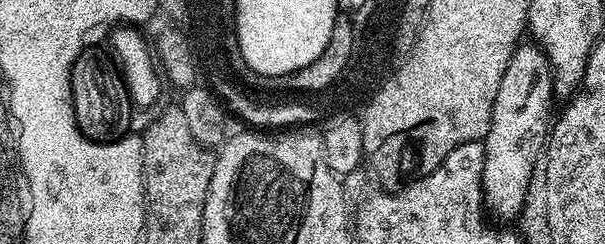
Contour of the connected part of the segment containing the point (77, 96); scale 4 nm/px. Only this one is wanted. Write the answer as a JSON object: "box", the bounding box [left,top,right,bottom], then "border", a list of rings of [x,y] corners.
{"box":[69,48,135,141],"border":[[[108,48],[82,49],[70,72],[69,86],[73,100],[73,117],[84,137],[93,141],[120,141],[130,132],[135,109],[130,102],[118,62],[111,56]]]}

